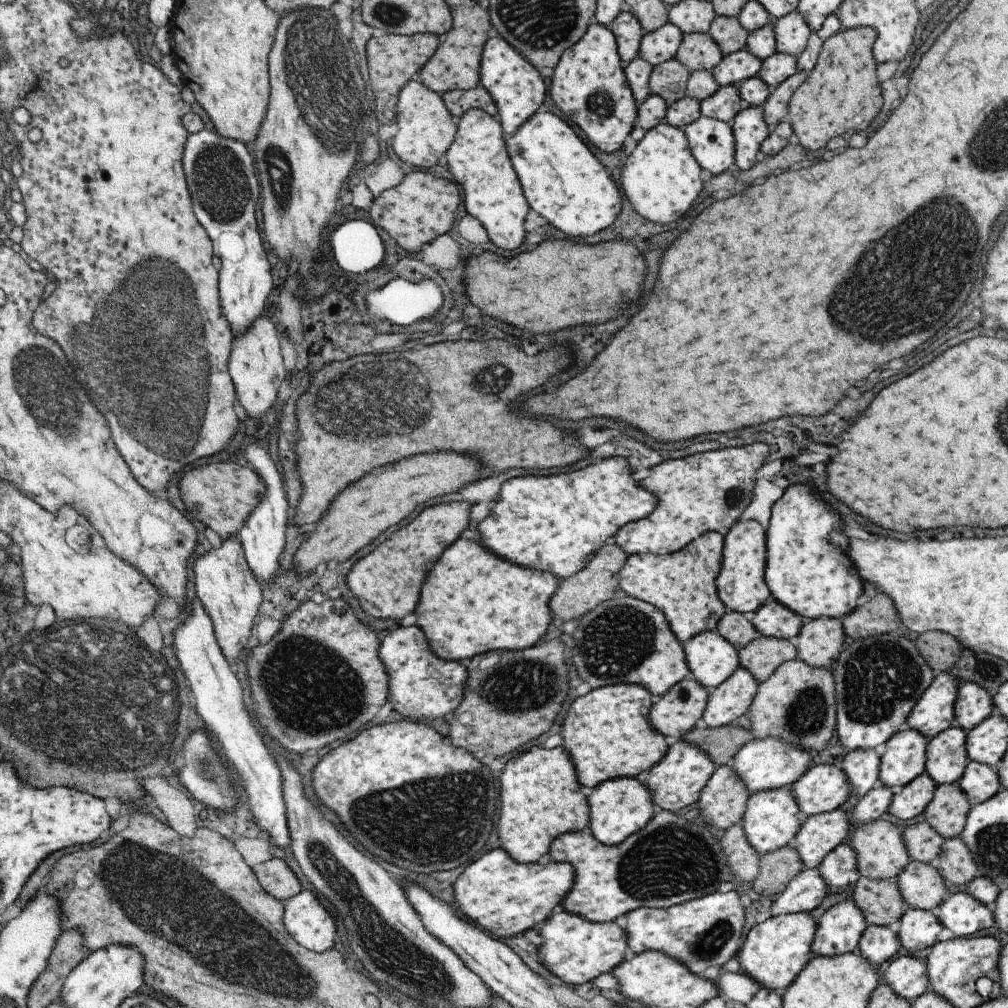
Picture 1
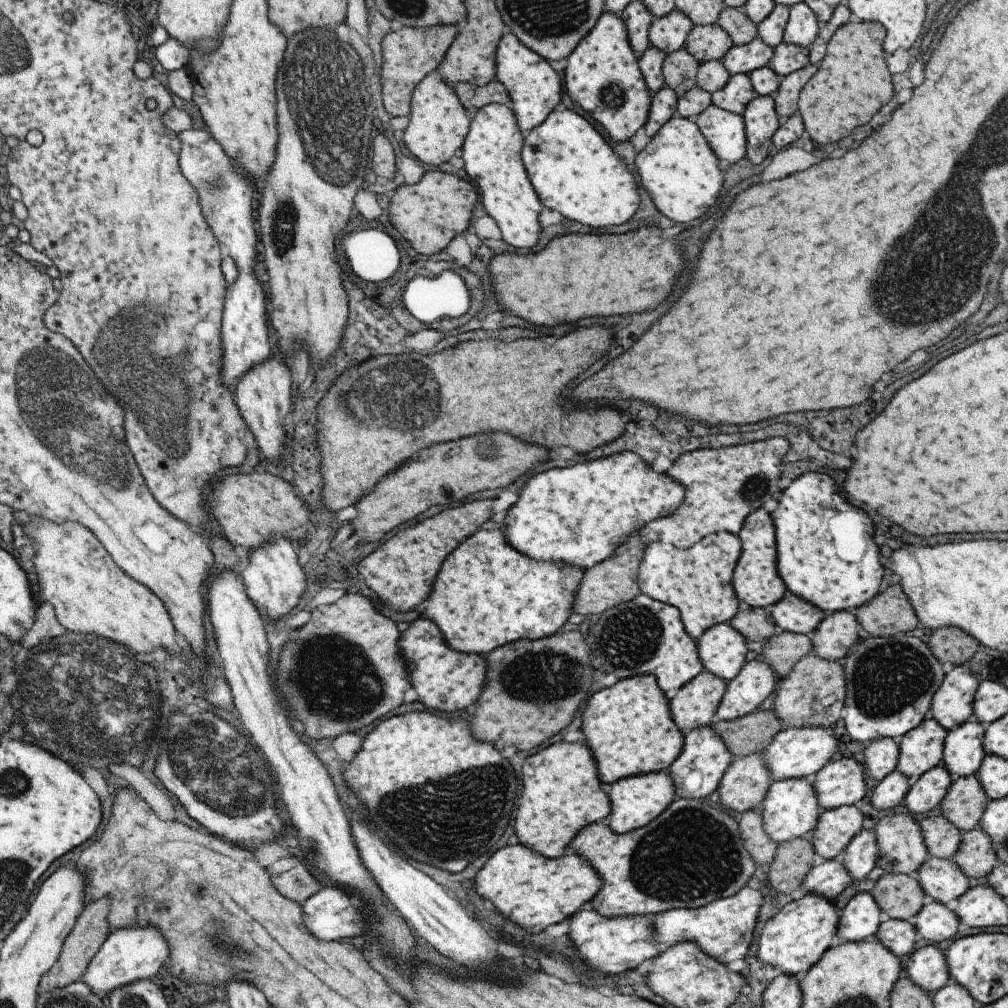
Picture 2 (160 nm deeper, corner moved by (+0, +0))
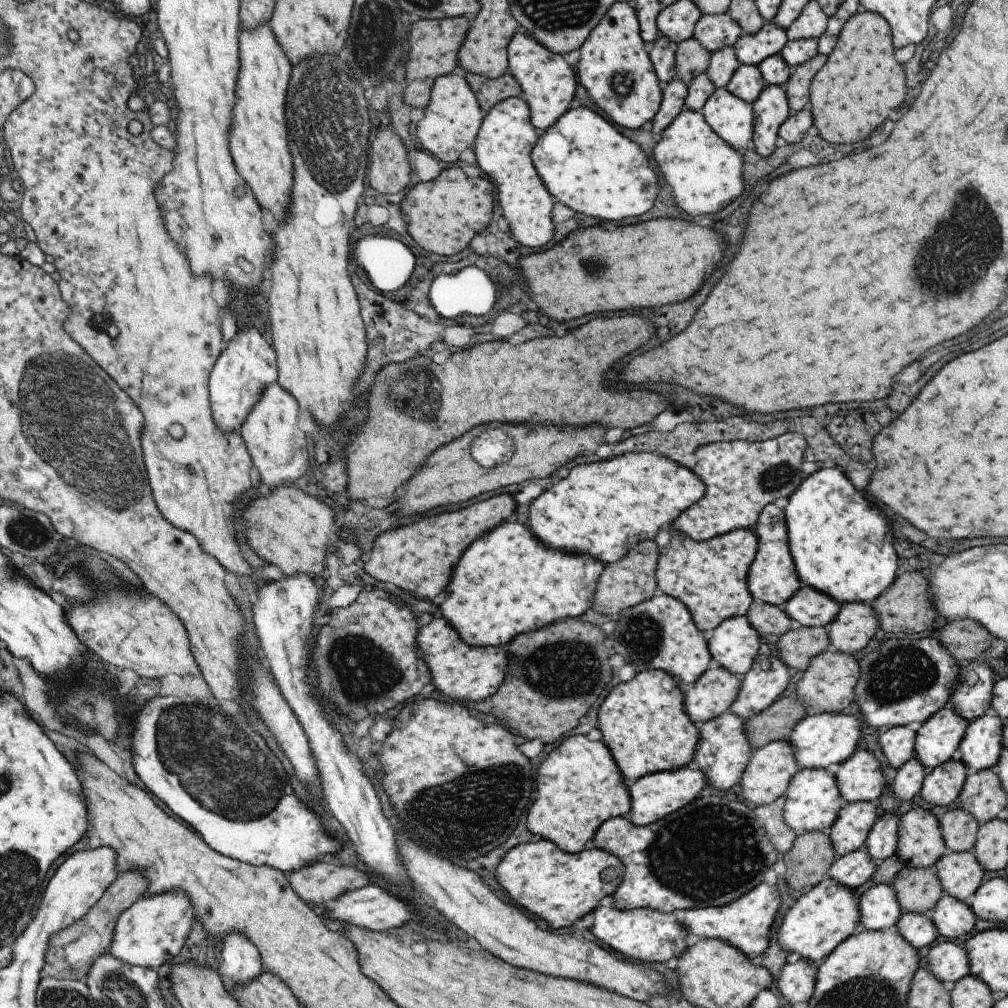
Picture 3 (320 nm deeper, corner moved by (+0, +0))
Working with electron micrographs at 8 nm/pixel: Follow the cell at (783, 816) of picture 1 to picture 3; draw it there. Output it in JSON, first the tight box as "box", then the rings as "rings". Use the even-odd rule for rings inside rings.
{"box":[782,769,843,834],"rings":[[[799,769],[791,778],[783,794],[782,817],[796,834],[805,831],[821,831],[830,827],[837,818],[843,800],[838,792],[832,769]]]}

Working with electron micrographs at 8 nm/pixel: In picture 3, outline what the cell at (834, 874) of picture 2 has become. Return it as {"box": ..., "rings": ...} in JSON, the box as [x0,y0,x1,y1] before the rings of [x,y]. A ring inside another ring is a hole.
{"box":[826,846,878,890],"rings":[[[866,846],[837,857],[827,869],[826,876],[851,890],[867,882],[878,864],[868,855]]]}

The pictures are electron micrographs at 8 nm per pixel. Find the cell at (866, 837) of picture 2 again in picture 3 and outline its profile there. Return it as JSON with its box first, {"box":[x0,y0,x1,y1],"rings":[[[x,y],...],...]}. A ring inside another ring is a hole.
{"box":[865,812,899,864],"rings":[[[885,812],[874,822],[871,830],[867,833],[865,842],[868,855],[879,864],[883,859],[894,854],[897,848],[897,827],[899,816],[893,812]]]}

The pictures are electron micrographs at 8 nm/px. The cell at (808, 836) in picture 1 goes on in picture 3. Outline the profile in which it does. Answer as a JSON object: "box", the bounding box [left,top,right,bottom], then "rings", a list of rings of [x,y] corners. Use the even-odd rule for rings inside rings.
{"box":[828,801,879,858],"rings":[[[869,801],[843,804],[829,827],[828,837],[834,848],[835,858],[857,850],[864,844],[867,833],[879,818],[875,807],[876,804]]]}

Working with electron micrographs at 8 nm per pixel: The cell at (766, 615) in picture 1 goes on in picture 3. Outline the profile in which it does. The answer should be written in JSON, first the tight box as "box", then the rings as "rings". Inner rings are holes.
{"box":[783,584,840,628],"rings":[[[803,584],[783,608],[796,626],[827,628],[840,606],[829,595]]]}

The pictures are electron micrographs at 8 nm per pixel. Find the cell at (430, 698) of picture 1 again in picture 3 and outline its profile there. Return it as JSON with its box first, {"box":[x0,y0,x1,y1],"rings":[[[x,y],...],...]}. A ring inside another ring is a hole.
{"box":[415,618,508,701],"rings":[[[443,618],[431,620],[418,628],[415,637],[422,660],[430,672],[435,689],[454,701],[479,701],[491,696],[501,684],[508,663],[507,645],[502,647],[474,647],[463,642],[455,629]]]}

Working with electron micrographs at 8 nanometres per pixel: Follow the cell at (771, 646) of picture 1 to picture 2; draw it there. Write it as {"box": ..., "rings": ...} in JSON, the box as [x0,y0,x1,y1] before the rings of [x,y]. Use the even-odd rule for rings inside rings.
{"box":[761,631,812,679],"rings":[[[777,631],[763,644],[761,655],[777,679],[785,678],[793,665],[812,650],[809,634]]]}

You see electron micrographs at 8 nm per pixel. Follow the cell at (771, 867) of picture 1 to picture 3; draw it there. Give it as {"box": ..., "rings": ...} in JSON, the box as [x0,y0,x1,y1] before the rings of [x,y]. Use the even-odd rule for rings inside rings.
{"box":[782,831,836,890],"rings":[[[805,831],[797,834],[791,848],[782,856],[786,866],[784,880],[791,890],[809,890],[826,876],[827,869],[836,859],[835,856],[828,834],[822,831]]]}

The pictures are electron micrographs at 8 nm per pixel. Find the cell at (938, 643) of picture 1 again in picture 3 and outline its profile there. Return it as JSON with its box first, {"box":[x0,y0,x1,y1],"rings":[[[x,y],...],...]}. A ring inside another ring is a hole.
{"box":[939,619,993,664],"rings":[[[953,619],[939,629],[939,642],[959,664],[982,656],[993,636],[971,619]]]}

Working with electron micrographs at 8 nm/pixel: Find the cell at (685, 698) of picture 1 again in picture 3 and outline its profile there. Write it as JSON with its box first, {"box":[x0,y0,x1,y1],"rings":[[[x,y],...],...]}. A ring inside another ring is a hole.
{"box":[684,666,741,729],"rings":[[[721,666],[701,674],[693,688],[685,691],[684,709],[698,729],[728,710],[738,695],[741,679]]]}

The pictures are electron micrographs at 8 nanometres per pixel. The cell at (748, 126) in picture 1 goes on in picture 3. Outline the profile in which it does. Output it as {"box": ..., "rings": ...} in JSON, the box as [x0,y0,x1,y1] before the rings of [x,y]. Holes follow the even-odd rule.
{"box":[752,84,791,157],"rings":[[[766,84],[752,102],[754,151],[762,157],[769,156],[775,148],[777,130],[791,113],[782,85]]]}

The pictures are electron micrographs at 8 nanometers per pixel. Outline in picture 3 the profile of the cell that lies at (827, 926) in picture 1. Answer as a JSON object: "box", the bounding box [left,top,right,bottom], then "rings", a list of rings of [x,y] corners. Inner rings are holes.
{"box":[858,883,903,931],"rings":[[[885,883],[872,885],[858,897],[858,911],[860,929],[865,931],[893,929],[903,912],[892,886]]]}

